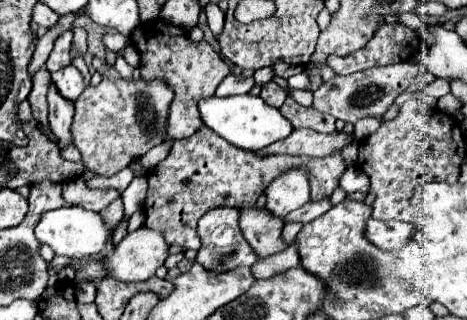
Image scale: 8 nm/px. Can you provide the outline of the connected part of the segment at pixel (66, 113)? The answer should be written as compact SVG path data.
M50 83L48 85L48 107L50 107L50 113L48 113L48 121L50 121L50 129L56 137L60 137L60 145L66 145L72 141L72 135L70 135L70 123L72 123L72 117L74 117L74 103L72 101L66 101L58 91L56 91L56 85Z

